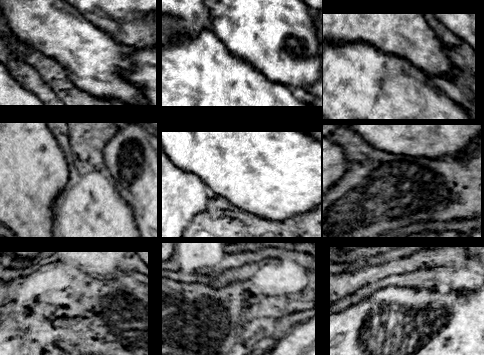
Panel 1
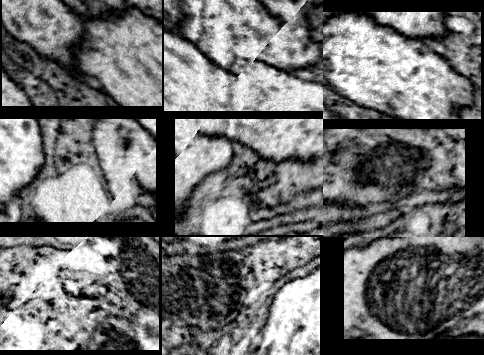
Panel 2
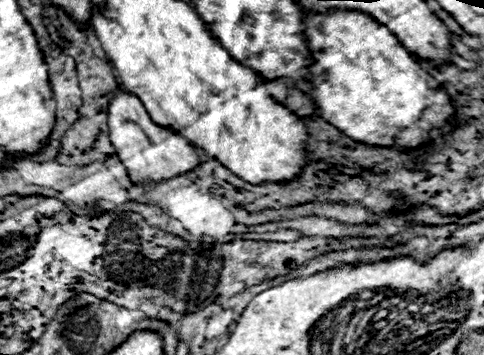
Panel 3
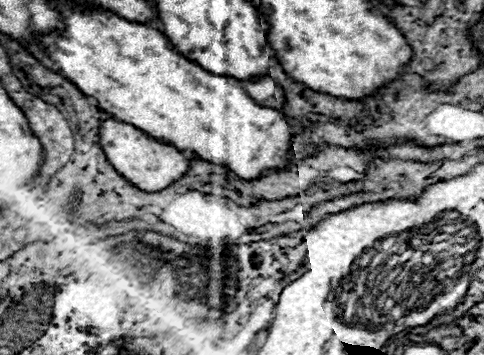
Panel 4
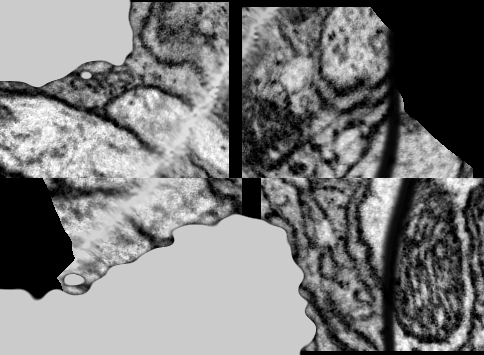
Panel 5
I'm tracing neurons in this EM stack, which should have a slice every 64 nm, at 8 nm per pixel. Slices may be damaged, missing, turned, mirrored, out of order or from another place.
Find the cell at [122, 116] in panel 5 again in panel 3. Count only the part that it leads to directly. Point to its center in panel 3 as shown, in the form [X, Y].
[150, 154]

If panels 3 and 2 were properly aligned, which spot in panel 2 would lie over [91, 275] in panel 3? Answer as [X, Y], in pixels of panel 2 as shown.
[113, 290]

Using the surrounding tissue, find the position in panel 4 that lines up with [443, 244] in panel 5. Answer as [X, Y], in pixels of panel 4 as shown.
[410, 293]

